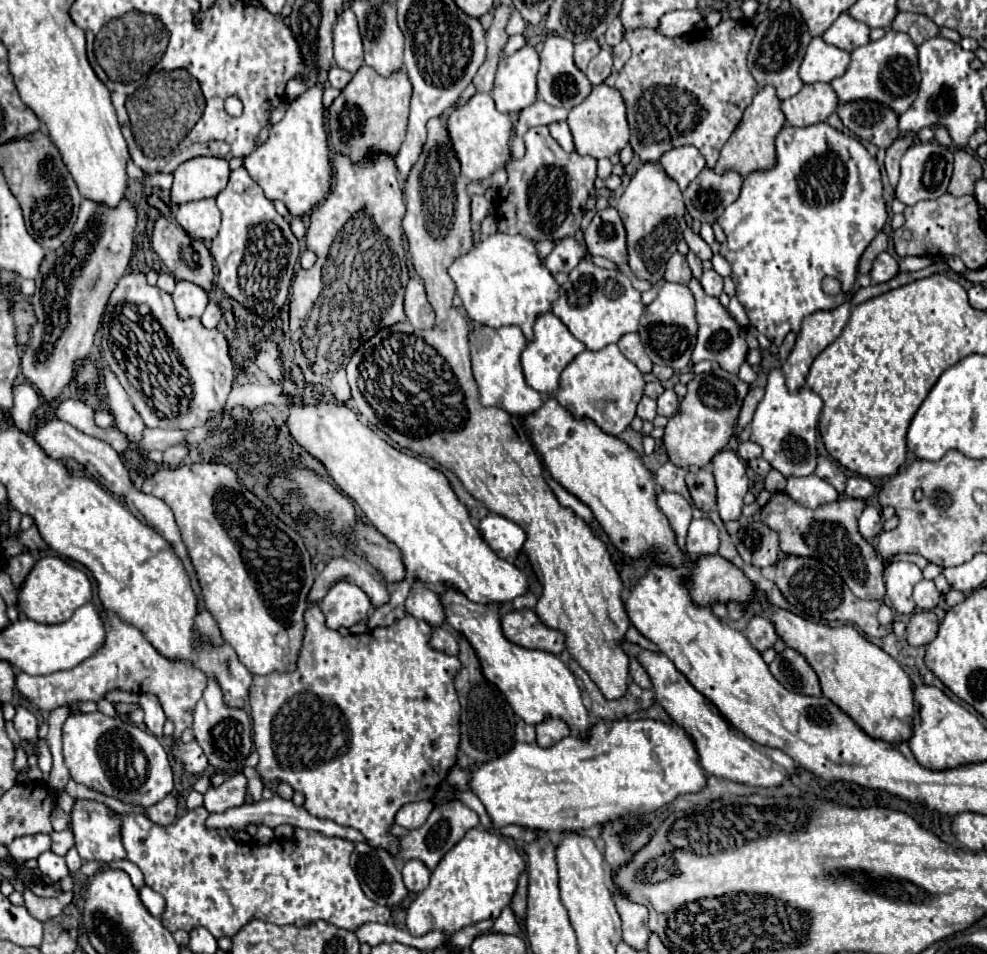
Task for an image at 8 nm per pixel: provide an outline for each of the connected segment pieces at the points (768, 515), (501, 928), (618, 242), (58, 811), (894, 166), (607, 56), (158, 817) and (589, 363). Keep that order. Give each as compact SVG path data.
M776 492L772 500L762 508L762 522L778 532L780 550L792 556L810 556L822 564L834 568L848 584L854 596L862 600L882 600L884 588L884 564L878 560L872 544L858 532L858 518L866 508L864 500L840 496L836 502L818 506L816 510L796 504L788 494Z
M504 908L504 912L500 914L500 918L492 924L490 932L498 932L498 934L516 934L516 936L522 934L520 924L518 924L518 920L516 920L516 916L512 914L510 908Z
M608 206L604 210L598 210L588 230L584 232L584 238L590 254L604 256L608 260L614 260L616 264L628 262L626 230L616 208Z
M55 805L54 810L52 810L52 828L54 830L64 830L68 826L68 820L70 820L68 814L64 814L62 808Z
M900 136L898 140L894 140L888 148L886 148L886 172L890 178L890 184L896 186L898 178L900 178L900 158L904 156L904 152L912 146L912 138L910 136Z
M600 50L590 60L588 70L586 70L586 76L596 86L596 84L602 84L610 74L612 74L612 54L608 50Z
M168 794L164 800L150 806L146 810L146 816L148 816L148 820L152 820L154 824L160 824L160 826L172 824L176 820L176 800L174 800L174 796Z
M608 344L598 352L584 350L562 370L556 400L574 418L588 418L606 434L620 436L636 416L636 404L644 394L644 384L642 372L630 360L624 360L616 344Z

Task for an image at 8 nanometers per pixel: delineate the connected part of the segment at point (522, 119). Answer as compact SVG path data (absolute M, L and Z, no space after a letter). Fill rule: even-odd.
M538 98L536 104L524 108L524 112L520 112L518 124L516 124L516 136L522 136L530 126L548 126L552 122L566 120L566 116L568 116L566 108L550 106Z

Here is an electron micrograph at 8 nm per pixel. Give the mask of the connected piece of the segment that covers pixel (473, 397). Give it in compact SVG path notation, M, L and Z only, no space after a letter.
M438 116L438 118L432 118L428 120L426 124L428 128L428 136L426 136L426 142L422 146L422 154L418 156L418 162L412 166L408 178L406 178L406 186L404 186L404 200L406 200L406 216L402 220L402 228L404 228L404 234L406 234L406 240L408 240L408 252L410 252L410 258L412 258L412 266L416 272L422 272L422 278L424 278L424 284L426 284L426 294L428 294L428 300L436 312L436 326L430 328L430 330L416 330L412 328L410 322L402 322L402 324L394 324L392 328L382 328L372 340L364 342L356 354L352 356L352 360L348 362L346 366L346 372L348 372L348 382L350 382L350 388L352 388L352 402L354 402L354 408L356 412L366 418L370 424L374 424L376 428L380 428L384 434L388 434L400 448L406 448L406 450L412 450L414 454L418 456L424 456L424 458L432 458L434 462L442 464L444 468L448 468L450 472L454 472L462 486L476 498L480 500L482 504L486 504L486 508L494 514L500 514L508 520L512 520L514 524L518 524L524 532L526 532L526 542L522 546L522 550L528 554L528 560L542 584L542 596L536 604L536 616L540 618L540 622L552 630L558 630L564 634L564 646L566 650L570 652L570 656L588 672L588 676L592 678L592 682L602 690L604 698L606 700L616 700L616 698L622 698L626 688L628 688L628 656L622 648L622 642L624 642L624 634L626 630L630 628L630 620L628 620L628 614L626 614L626 608L624 608L624 602L622 602L622 582L620 582L620 576L610 560L610 554L606 550L606 544L596 538L592 534L592 530L586 526L586 522L582 518L578 518L570 508L564 508L558 498L554 496L554 492L550 490L550 486L546 484L544 476L542 476L542 464L536 456L536 452L532 450L532 444L530 440L526 438L522 426L520 426L520 418L516 416L510 416L508 412L500 410L500 408L486 408L480 404L480 394L478 394L478 386L476 386L476 380L472 376L472 368L470 368L470 352L468 352L468 322L466 318L452 306L452 296L454 296L454 282L448 274L448 264L452 264L452 260L456 256L460 256L460 252L468 252L468 248L472 248L472 230L470 230L470 196L466 192L466 186L468 186L468 180L460 174L460 162L456 158L456 152L452 148L452 138L448 134L448 128L446 128L446 116Z

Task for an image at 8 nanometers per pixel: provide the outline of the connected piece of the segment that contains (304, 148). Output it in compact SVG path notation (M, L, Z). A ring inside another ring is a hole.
M312 86L288 104L284 118L270 126L270 138L264 146L244 158L244 168L264 190L268 200L280 200L292 216L304 216L314 204L324 200L330 190L332 168L328 158L328 134L324 126L322 88Z

